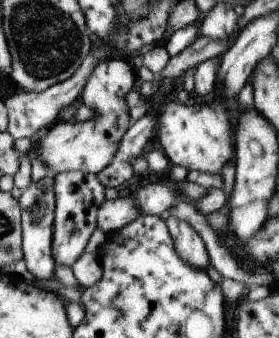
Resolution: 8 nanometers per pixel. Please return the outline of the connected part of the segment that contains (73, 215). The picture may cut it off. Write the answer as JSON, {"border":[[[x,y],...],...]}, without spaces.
{"border":[[[68,171],[54,178],[56,208],[54,211],[54,234],[52,237],[52,256],[54,264],[73,267],[73,264],[86,252],[85,248],[91,234],[98,228],[98,211],[106,200],[103,181],[92,173]]]}

